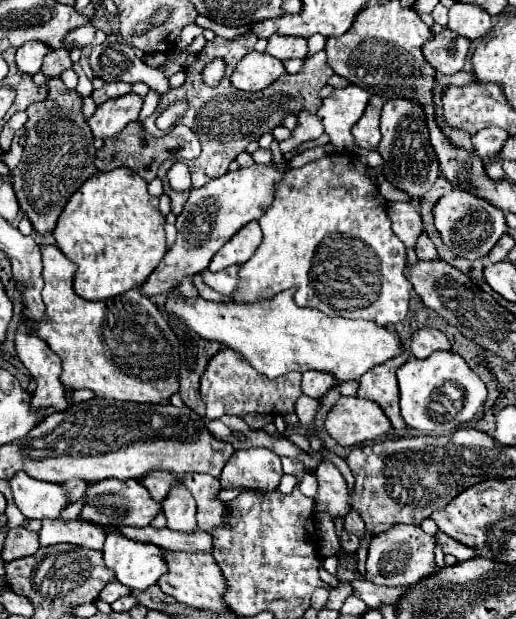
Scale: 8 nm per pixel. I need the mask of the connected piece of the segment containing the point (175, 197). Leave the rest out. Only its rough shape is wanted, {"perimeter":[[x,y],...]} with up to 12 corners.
{"perimeter":[[167,188],[163,194],[171,198],[171,212],[181,214],[189,192]]}

